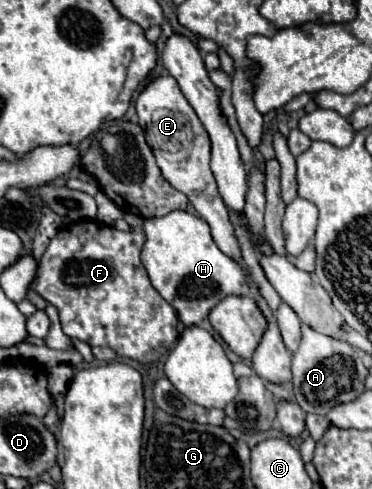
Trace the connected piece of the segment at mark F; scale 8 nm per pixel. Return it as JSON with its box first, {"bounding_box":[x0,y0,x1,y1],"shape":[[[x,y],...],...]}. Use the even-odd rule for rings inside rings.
{"bounding_box":[31,219,177,363],"shape":[[[89,219],[59,229],[41,257],[39,275],[31,287],[35,287],[45,301],[57,307],[65,335],[71,339],[81,339],[87,345],[107,345],[117,353],[117,357],[129,357],[141,363],[157,361],[177,341],[177,311],[173,311],[173,307],[165,303],[159,291],[151,285],[149,275],[139,259],[143,243],[143,231],[119,231],[111,225]]]}

